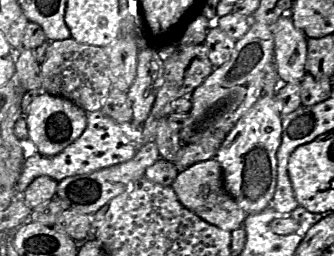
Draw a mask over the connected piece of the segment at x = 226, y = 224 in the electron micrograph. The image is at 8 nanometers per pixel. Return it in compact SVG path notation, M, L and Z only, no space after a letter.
M215 159L195 163L179 172L171 186L183 206L223 230L231 232L242 227L248 216L226 190L222 167Z

